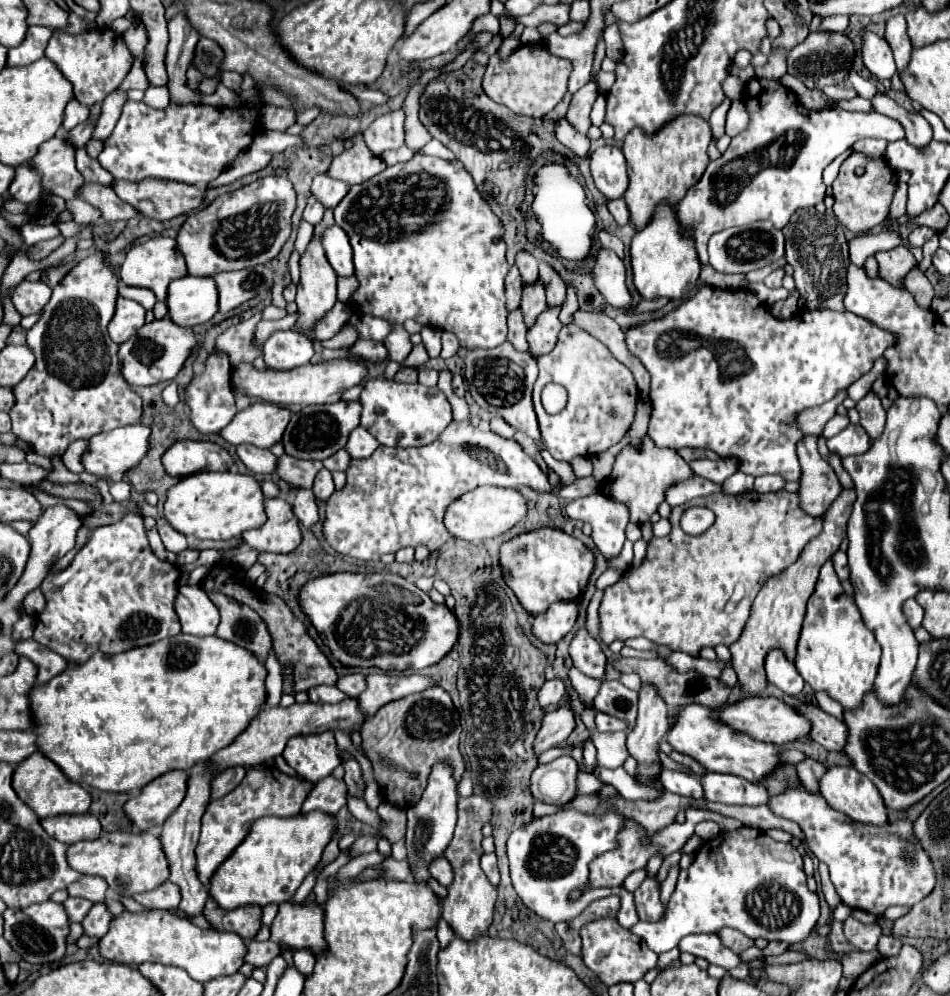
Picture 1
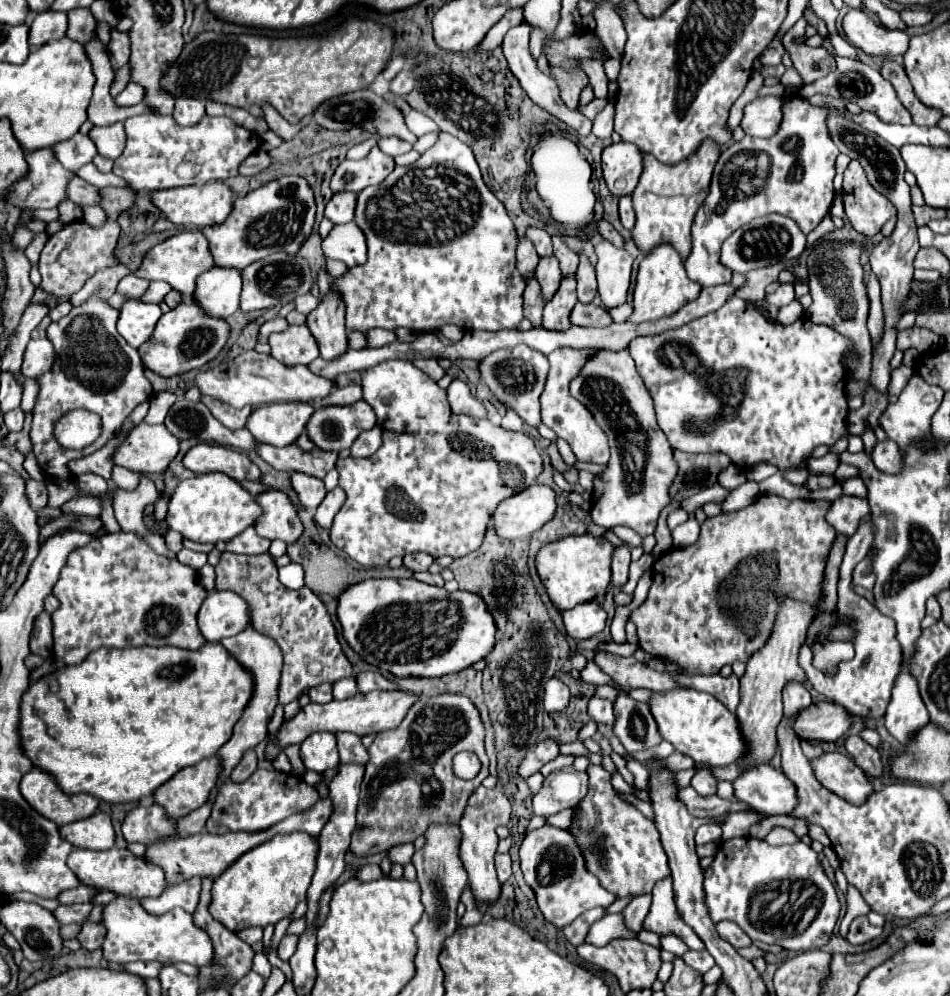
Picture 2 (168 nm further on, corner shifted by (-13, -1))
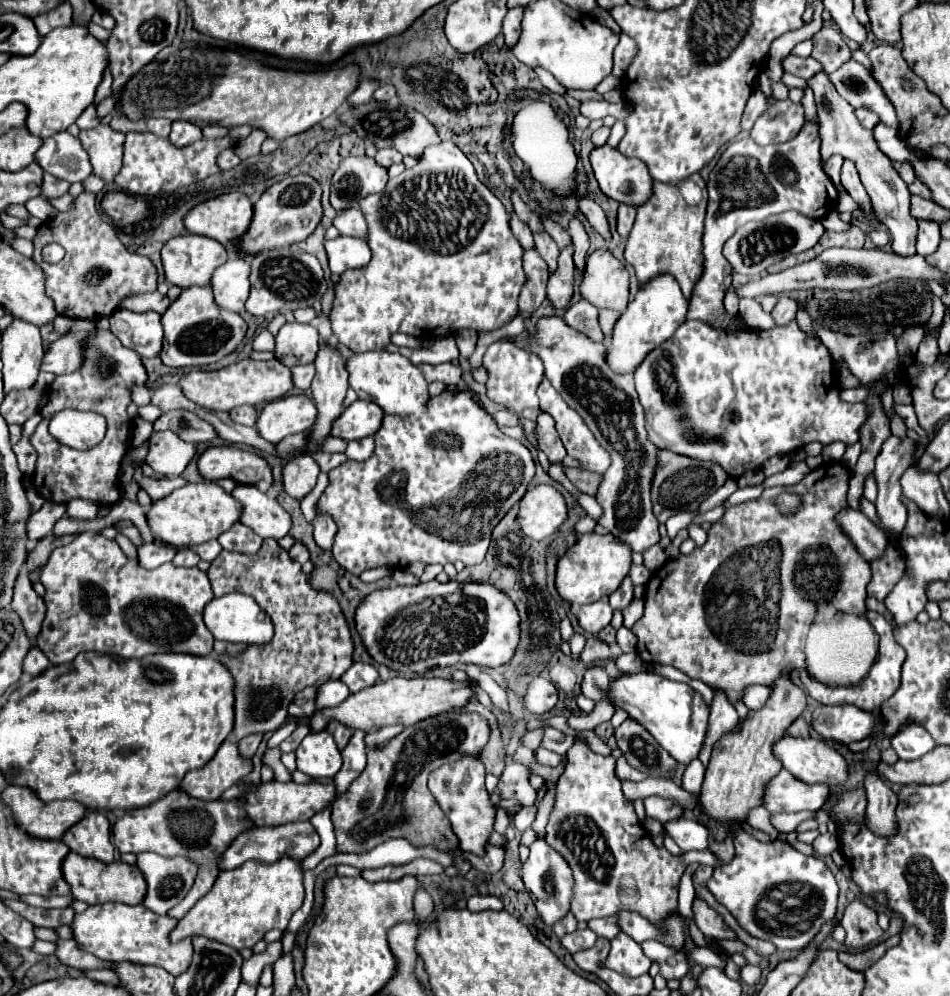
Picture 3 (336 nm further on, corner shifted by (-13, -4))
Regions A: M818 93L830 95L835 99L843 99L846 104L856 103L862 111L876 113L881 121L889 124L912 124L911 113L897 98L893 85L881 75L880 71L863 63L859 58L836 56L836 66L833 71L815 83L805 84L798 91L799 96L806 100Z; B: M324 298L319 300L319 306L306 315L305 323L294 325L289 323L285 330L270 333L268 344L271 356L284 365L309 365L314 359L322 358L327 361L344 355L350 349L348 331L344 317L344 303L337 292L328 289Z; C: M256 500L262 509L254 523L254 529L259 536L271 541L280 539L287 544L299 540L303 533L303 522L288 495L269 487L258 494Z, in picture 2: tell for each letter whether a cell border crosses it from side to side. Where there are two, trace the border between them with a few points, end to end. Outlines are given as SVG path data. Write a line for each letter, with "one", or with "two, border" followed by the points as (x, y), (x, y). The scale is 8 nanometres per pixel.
A: one
B: two, border (306, 323), (311, 335), (316, 340), (320, 357)
C: one

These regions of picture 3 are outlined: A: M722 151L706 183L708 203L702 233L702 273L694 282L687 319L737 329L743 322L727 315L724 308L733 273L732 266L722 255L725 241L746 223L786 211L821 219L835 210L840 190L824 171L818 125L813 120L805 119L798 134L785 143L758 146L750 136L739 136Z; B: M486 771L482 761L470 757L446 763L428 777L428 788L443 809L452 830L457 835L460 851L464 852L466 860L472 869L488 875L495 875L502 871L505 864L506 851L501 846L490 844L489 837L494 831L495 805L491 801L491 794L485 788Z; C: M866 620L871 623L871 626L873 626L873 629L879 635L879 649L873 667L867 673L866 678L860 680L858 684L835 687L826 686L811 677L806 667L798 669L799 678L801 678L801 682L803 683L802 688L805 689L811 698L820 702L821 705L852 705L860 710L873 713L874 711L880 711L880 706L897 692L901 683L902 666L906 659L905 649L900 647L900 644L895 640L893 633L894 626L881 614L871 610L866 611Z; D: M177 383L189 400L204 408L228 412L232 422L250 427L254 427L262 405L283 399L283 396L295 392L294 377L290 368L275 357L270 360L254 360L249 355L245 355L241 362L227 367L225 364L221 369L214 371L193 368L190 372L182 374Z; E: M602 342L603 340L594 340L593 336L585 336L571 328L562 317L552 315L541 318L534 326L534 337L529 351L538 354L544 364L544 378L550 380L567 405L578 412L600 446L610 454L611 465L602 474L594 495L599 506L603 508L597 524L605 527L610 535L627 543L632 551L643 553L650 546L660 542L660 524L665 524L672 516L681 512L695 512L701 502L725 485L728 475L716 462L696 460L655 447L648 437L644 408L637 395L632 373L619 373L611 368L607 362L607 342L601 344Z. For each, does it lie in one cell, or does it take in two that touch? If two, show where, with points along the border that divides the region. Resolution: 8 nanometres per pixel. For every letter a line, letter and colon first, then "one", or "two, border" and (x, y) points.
A: one
B: two, border (489, 842), (485, 847), (486, 853), (484, 855), (478, 856), (468, 852), (464, 853)
C: one
D: two, border (258, 408), (245, 404), (238, 405), (228, 412)
E: two, border (660, 450), (658, 466), (654, 472), (650, 491), (652, 511), (659, 524)

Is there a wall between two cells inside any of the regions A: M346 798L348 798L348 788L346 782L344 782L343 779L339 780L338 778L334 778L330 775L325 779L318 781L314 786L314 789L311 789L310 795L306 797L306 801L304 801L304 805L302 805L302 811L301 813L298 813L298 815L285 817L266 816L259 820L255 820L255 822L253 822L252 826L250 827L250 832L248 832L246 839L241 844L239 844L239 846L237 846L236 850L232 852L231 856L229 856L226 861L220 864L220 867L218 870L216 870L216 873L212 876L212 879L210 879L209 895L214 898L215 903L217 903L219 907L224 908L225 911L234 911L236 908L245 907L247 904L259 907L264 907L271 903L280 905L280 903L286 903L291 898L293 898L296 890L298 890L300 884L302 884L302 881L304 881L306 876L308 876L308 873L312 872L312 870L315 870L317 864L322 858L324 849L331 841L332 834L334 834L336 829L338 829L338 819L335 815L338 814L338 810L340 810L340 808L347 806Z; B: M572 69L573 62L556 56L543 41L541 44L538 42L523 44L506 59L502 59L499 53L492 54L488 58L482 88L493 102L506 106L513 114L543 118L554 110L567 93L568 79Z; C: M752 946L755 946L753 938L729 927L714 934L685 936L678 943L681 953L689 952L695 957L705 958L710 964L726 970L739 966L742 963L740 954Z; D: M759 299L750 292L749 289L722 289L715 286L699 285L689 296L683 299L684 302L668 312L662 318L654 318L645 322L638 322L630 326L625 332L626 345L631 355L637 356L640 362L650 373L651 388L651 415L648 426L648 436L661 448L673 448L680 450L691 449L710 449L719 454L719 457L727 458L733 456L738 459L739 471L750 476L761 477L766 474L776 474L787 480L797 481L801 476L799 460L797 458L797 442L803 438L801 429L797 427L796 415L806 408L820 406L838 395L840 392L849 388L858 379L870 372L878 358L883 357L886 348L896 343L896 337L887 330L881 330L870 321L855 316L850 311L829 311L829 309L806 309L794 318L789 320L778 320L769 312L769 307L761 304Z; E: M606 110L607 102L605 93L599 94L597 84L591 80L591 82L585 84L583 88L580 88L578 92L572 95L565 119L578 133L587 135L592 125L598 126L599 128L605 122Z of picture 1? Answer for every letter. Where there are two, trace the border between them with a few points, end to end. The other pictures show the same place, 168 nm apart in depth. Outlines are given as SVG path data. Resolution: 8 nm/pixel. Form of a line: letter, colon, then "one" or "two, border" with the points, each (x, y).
A: two, border (301, 813), (310, 810), (322, 810), (334, 815)
B: one
C: two, border (718, 933), (718, 938), (739, 954)
D: one
E: two, border (599, 94), (593, 101), (589, 111), (589, 120), (593, 124)

